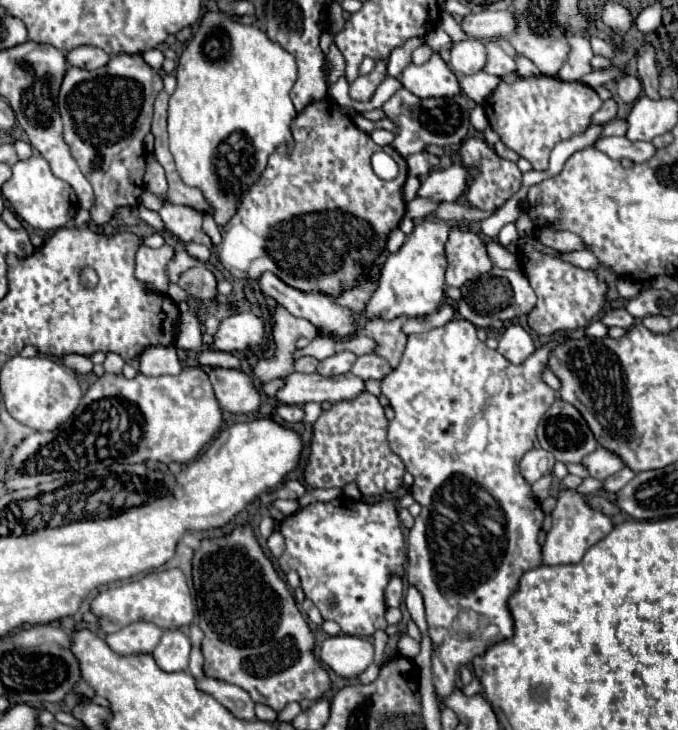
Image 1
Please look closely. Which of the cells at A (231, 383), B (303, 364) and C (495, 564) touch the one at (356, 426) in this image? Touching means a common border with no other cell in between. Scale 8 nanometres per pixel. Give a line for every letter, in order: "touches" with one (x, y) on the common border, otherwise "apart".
A: apart
B: apart
C: touches (391, 448)

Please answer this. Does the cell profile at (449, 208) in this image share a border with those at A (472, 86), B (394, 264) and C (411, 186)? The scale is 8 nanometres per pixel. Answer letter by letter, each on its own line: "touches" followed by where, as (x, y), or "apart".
A: apart
B: touches (441, 219)
C: apart

